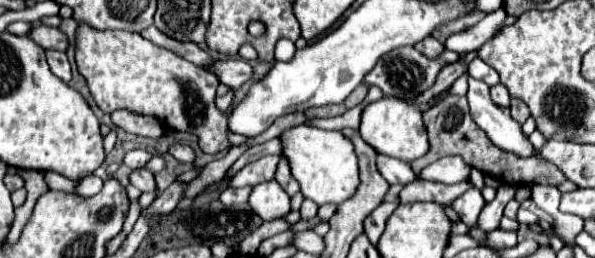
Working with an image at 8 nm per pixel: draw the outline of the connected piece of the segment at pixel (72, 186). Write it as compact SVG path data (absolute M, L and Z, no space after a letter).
M42 172L44 174L44 180L46 184L50 186L50 190L62 190L62 192L68 192L68 194L76 194L76 186L78 182L62 176L62 174L56 174L56 172Z

